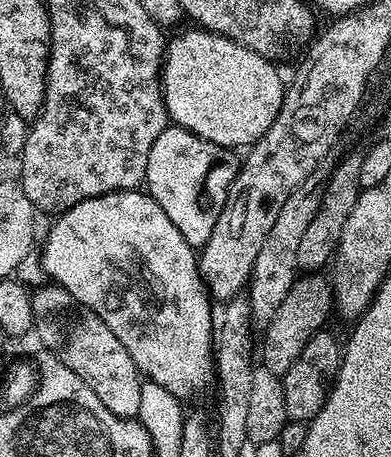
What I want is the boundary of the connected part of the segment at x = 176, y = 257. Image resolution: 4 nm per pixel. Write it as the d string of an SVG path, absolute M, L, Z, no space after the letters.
M145 191L105 193L102 197L88 197L86 201L78 203L73 209L60 214L54 221L57 222L50 227L49 234L45 237L45 250L41 253L41 265L45 268L46 275L49 276L46 278L52 279L61 288L66 289L76 301L86 305L95 315L99 315L99 319L103 319L103 323L107 323L107 327L115 331L115 339L119 339L119 343L127 347L131 359L148 380L161 384L167 391L176 395L189 393L192 389L199 388L200 385L212 386L215 381L214 374L211 372L211 366L215 361L215 331L213 328L215 313L213 317L212 309L214 306L211 304L207 286L201 279L200 268L195 267L194 250L186 246L183 235L179 235L175 226L169 224L167 211L163 211L163 207L159 207L159 203L155 203L155 199Z

